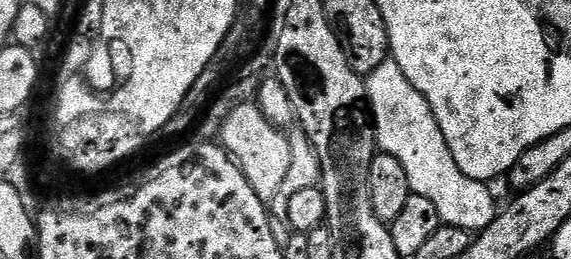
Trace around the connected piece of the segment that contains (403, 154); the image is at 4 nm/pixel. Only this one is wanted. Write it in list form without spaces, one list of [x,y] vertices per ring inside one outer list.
[[[393,59],[381,63],[377,71],[366,74],[365,84],[376,146],[382,152],[393,155],[393,159],[405,167],[411,192],[430,199],[444,225],[478,231],[493,223],[497,204],[491,194],[492,186],[469,179],[469,175],[457,167],[453,151],[449,151],[449,143],[445,143],[445,135],[441,135],[441,127],[437,127],[437,119],[433,119],[433,107],[429,107],[425,95],[421,95],[421,91],[405,79],[399,64]]]

